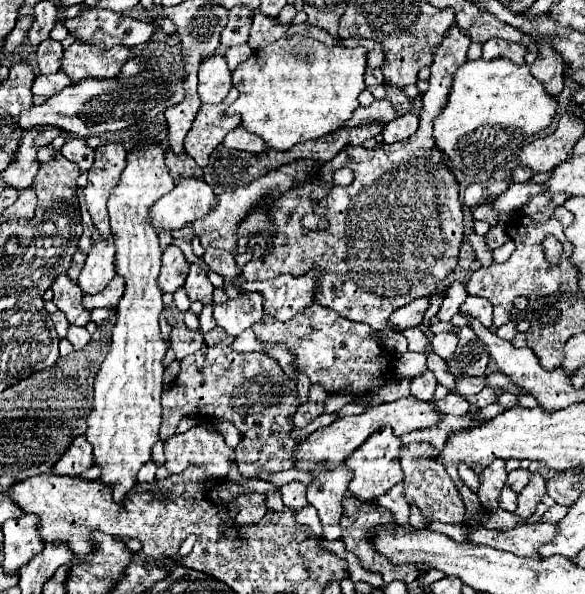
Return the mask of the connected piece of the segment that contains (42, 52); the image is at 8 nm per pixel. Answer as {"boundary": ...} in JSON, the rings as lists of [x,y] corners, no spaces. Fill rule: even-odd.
{"boundary":[[[45,40],[37,48],[37,64],[43,74],[53,74],[61,66],[61,56],[63,56],[63,46],[57,40]]]}

